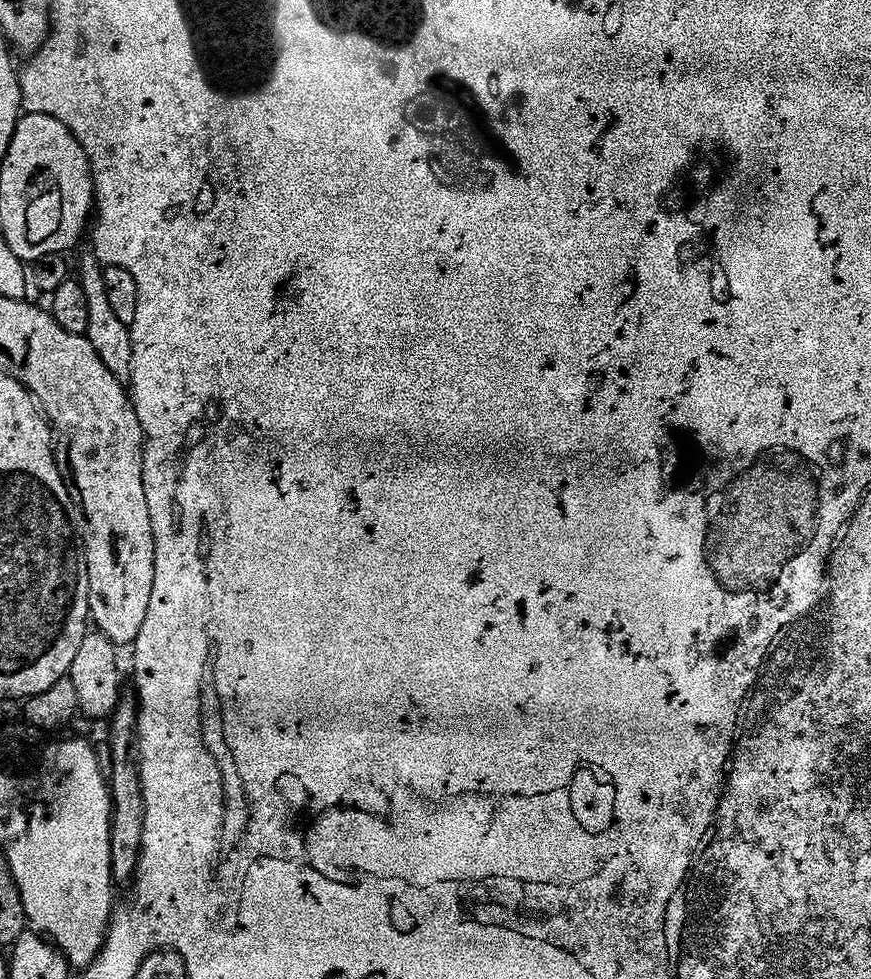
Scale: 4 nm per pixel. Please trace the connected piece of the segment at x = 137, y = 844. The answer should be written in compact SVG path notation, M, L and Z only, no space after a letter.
M121 695L113 710L108 728L108 752L112 755L112 772L107 777L108 790L112 793L112 829L110 830L110 862L112 879L117 885L131 885L136 879L144 833L144 799L140 777L140 757L136 743L136 713L138 701L135 695Z

